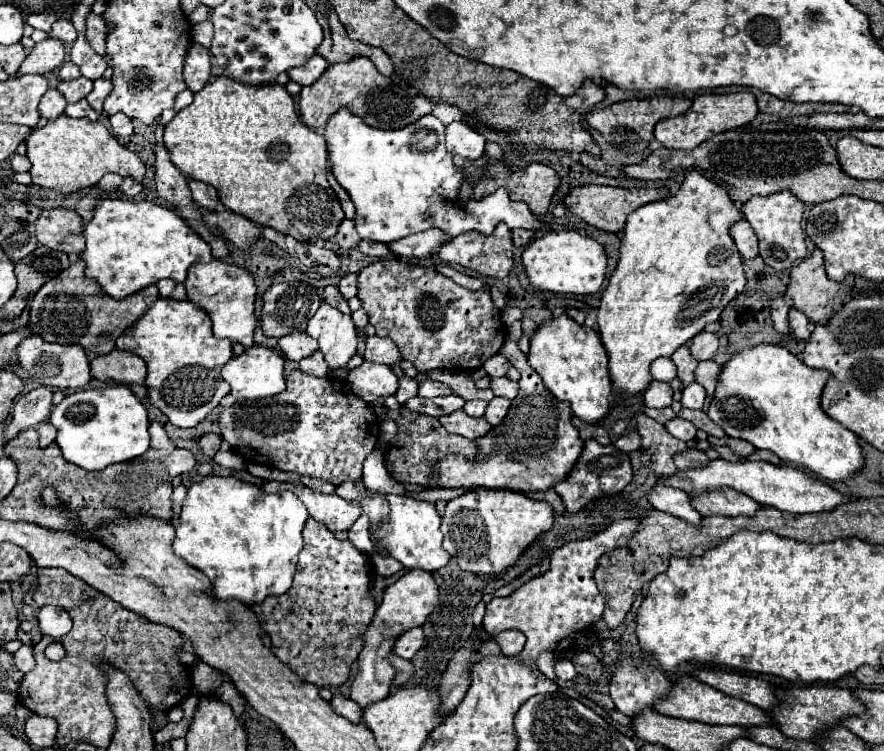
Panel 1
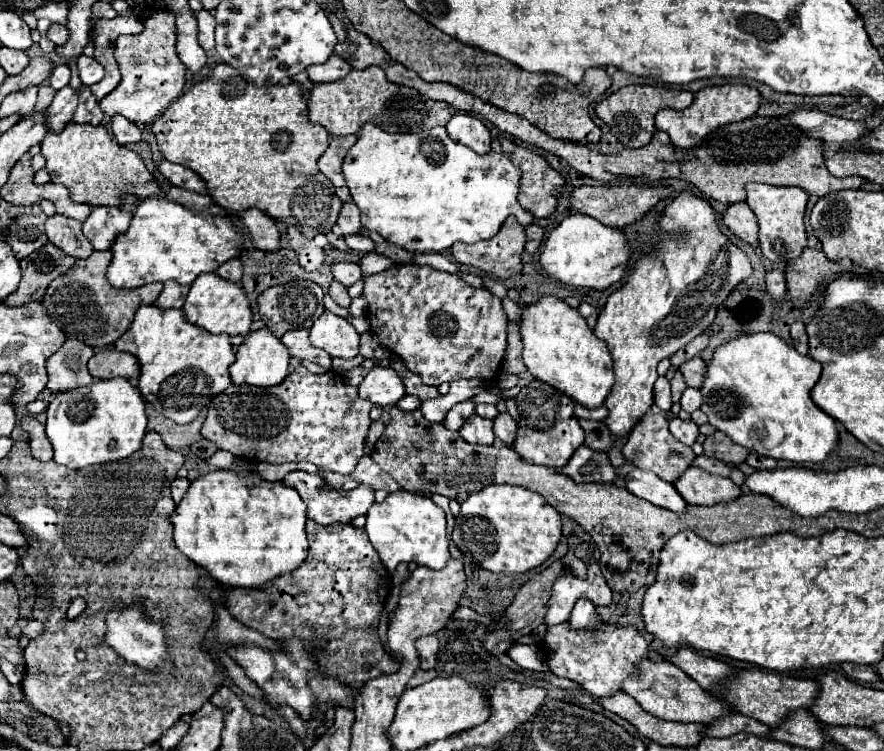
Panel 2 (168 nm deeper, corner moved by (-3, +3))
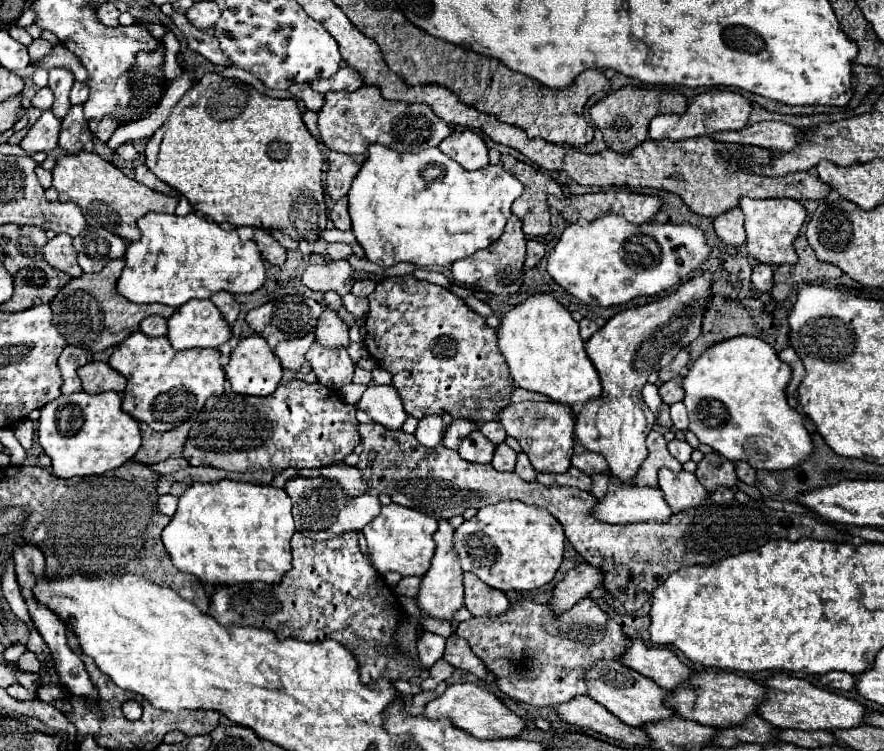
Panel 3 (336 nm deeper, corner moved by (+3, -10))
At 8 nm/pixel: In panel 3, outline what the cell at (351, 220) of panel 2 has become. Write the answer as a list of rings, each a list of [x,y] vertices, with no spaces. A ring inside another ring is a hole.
[[[347,196],[339,198],[331,210],[331,220],[337,230],[351,230],[351,218],[347,212]]]

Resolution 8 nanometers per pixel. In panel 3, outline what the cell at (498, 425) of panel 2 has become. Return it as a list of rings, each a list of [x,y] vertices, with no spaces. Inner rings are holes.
[[[499,444],[491,462],[493,468],[499,472],[513,472],[515,462],[517,462],[517,454],[507,444]]]

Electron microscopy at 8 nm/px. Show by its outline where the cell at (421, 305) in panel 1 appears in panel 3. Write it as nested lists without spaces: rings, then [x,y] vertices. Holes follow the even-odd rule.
[[[393,276],[381,280],[369,296],[369,304],[367,336],[363,342],[375,362],[393,376],[391,384],[397,388],[405,410],[413,418],[421,420],[429,414],[443,416],[447,412],[451,418],[467,418],[477,426],[499,420],[499,412],[511,404],[515,384],[507,362],[499,352],[495,330],[485,324],[483,316],[469,310],[465,302],[447,288],[421,282],[413,276]]]

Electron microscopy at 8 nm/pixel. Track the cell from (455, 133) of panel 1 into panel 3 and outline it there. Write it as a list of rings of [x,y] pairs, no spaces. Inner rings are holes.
[[[475,130],[453,132],[439,144],[439,148],[465,170],[479,170],[489,164],[485,140]]]

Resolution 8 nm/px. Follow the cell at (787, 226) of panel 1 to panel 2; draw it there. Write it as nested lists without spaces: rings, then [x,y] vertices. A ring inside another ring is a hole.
[[[747,183],[747,205],[753,209],[759,221],[759,247],[763,257],[771,263],[789,263],[797,259],[807,243],[805,235],[805,207],[809,195],[797,187],[775,187],[761,183]]]

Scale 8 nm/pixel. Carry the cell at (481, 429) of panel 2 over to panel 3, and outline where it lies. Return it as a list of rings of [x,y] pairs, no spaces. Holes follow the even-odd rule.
[[[473,430],[459,446],[459,456],[467,462],[487,464],[493,460],[491,452],[495,452],[495,446],[483,436],[481,430]]]

